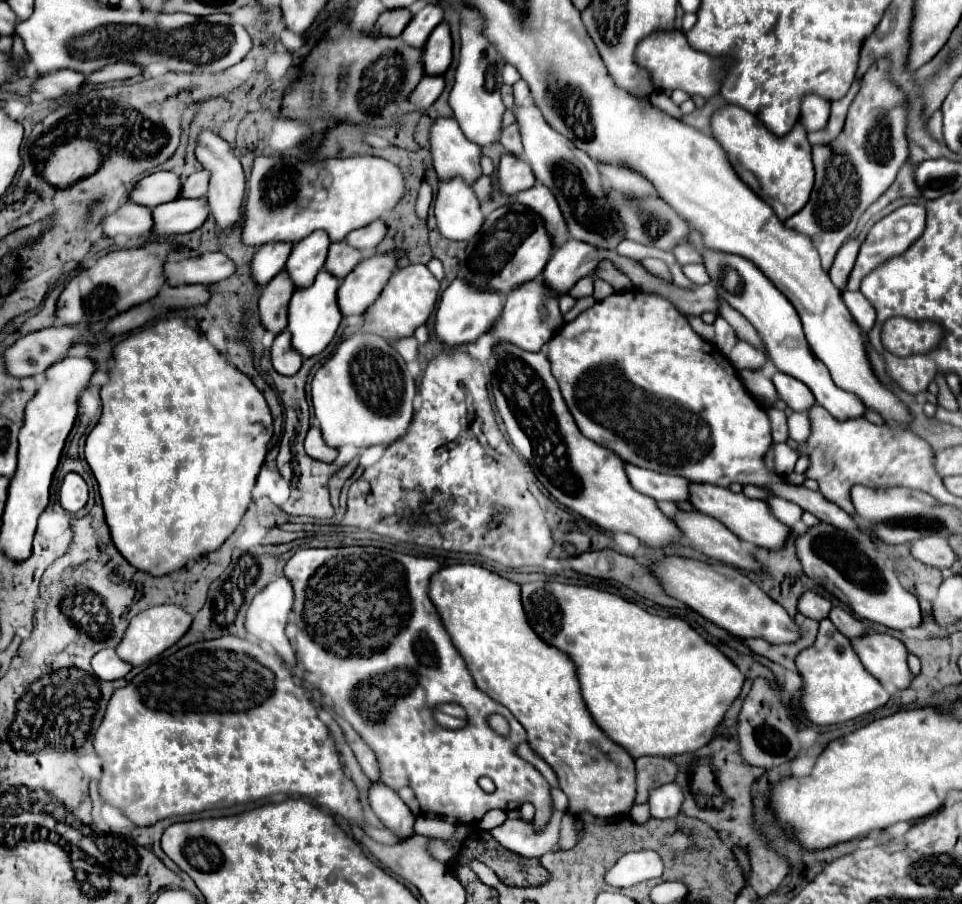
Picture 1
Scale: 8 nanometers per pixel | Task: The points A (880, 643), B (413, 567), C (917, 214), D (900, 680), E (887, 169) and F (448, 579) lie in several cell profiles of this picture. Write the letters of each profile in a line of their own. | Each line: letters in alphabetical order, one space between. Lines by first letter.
A D
B
C
E
F

